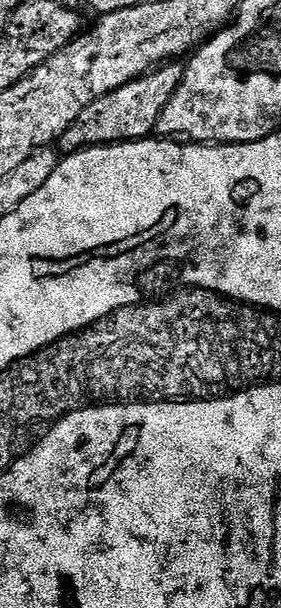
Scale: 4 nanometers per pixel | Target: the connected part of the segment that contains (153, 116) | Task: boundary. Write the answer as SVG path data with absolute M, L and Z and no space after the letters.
M172 60L143 75L113 92L101 100L89 104L81 116L63 133L62 143L66 151L86 150L89 146L109 146L116 142L138 142L141 138L150 138L156 133L161 112L183 83L184 67Z

